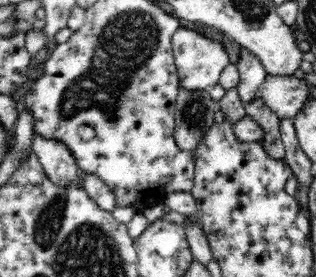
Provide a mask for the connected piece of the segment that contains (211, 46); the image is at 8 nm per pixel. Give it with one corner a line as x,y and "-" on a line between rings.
188,27
176,30
172,42
179,83
182,83
186,89
210,89
218,84
220,73
230,63
230,58
222,44

